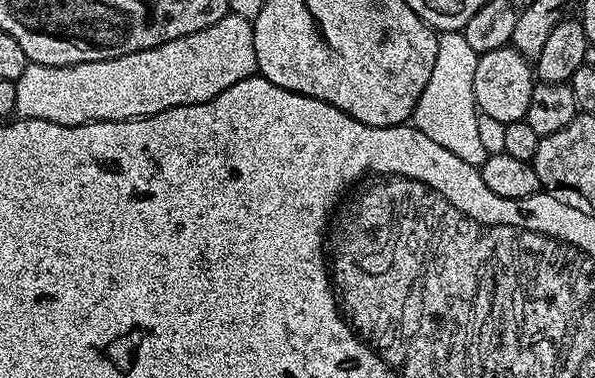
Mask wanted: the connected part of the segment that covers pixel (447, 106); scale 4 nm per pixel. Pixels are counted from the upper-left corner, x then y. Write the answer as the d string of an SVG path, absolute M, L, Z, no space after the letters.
M436 56L436 68L432 68L432 76L428 84L424 84L424 92L420 92L420 100L412 115L412 124L420 132L424 132L428 140L440 144L440 148L448 148L452 156L460 156L464 164L481 168L488 155L480 140L480 111L474 103L472 92L472 80L475 77L476 66L454 64L444 56Z

